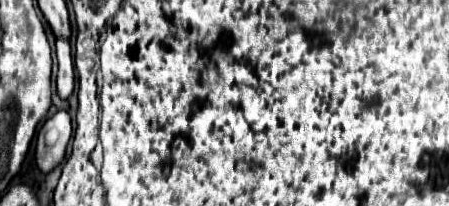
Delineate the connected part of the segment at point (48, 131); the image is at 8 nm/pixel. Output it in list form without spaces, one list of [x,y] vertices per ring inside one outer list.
[[[61,109],[51,119],[45,121],[37,135],[35,161],[41,173],[47,175],[63,163],[69,139],[71,139],[71,119],[69,113]]]

